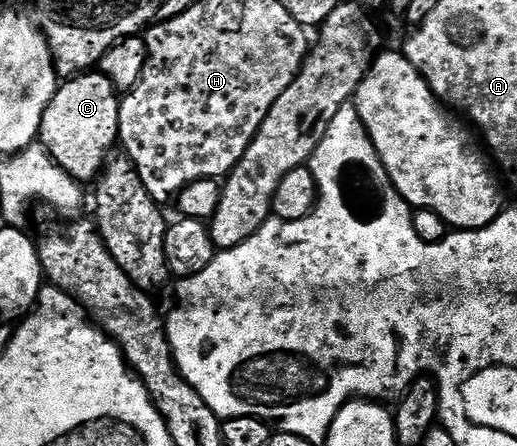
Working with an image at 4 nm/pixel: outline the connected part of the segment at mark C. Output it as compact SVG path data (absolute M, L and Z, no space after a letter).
M83 71L64 80L41 119L38 140L48 155L75 181L94 182L119 139L119 103L115 84L102 71Z

